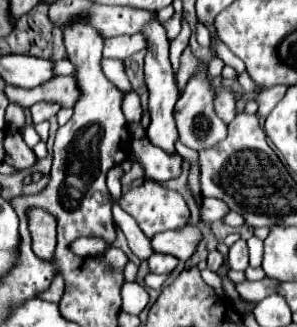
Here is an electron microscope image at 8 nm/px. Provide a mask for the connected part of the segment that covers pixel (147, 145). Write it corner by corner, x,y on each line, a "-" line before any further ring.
147,137
131,141
131,155
143,167
145,177
155,179
155,181
167,181
167,179
177,177
183,163
179,155
177,157
167,155
165,151
155,147

